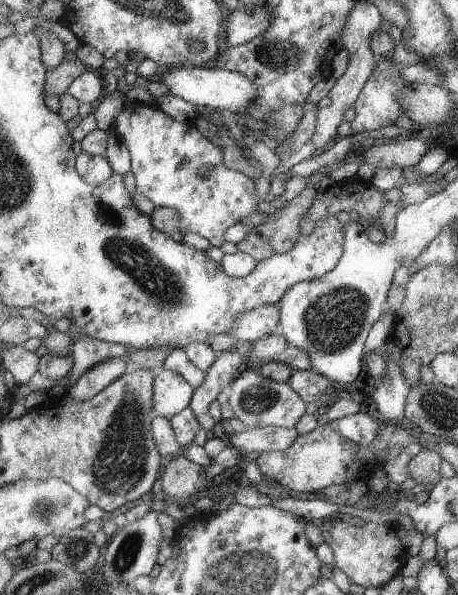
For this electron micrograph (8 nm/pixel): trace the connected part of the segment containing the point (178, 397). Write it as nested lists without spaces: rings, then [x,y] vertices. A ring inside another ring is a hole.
[[[161,368],[154,380],[154,413],[171,419],[191,406],[195,387],[176,371]]]

